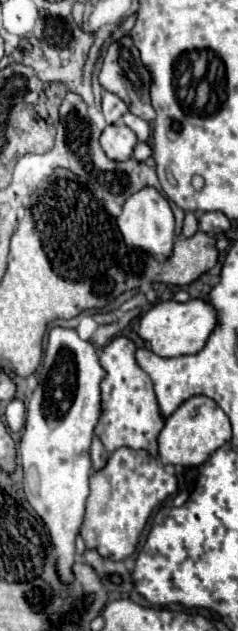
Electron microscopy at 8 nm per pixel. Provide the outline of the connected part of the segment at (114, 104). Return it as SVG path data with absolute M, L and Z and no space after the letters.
M104 92L104 96L102 96L102 112L104 112L108 124L116 124L128 112L128 106L116 94Z

